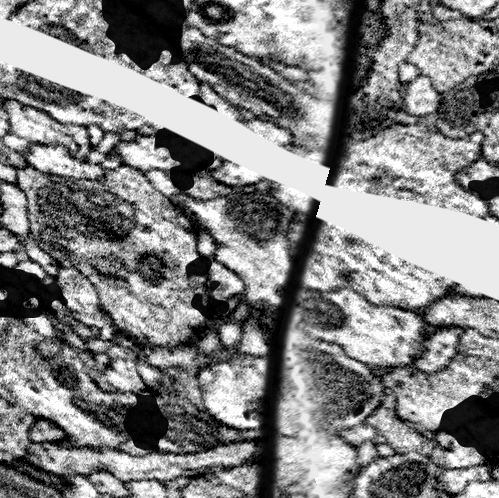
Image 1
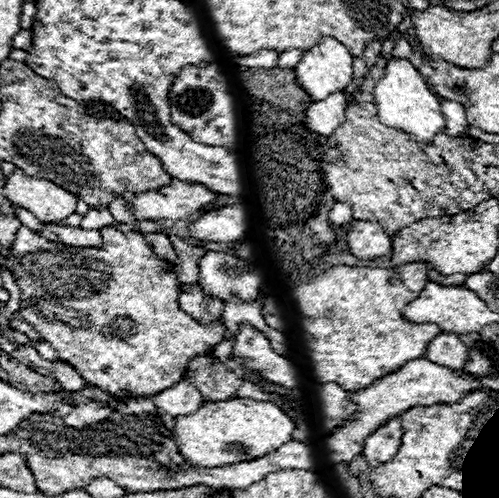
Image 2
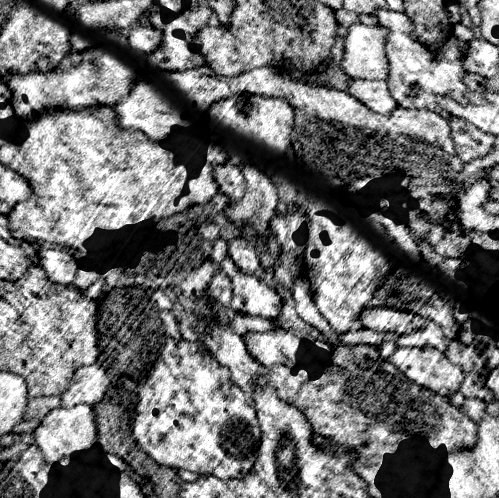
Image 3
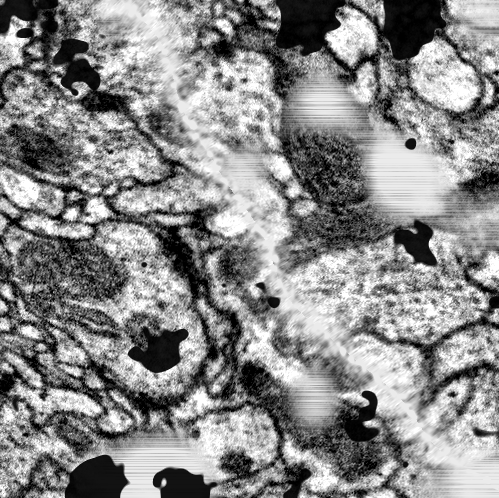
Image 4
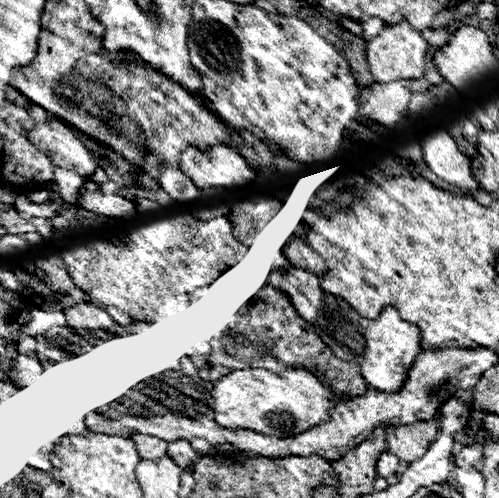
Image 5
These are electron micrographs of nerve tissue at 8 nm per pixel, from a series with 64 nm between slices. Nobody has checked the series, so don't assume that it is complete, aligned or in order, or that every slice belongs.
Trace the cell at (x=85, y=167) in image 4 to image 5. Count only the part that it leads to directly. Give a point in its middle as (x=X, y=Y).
(x=127, y=123)

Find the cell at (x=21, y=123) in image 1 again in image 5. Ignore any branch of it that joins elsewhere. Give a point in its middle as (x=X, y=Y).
(x=65, y=150)

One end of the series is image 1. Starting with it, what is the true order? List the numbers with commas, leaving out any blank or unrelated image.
1, 4, 2, 3, 5

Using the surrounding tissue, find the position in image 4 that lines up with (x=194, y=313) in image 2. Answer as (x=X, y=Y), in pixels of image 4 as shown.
(x=207, y=313)

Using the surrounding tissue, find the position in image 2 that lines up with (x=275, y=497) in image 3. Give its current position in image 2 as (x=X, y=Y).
(x=140, y=63)

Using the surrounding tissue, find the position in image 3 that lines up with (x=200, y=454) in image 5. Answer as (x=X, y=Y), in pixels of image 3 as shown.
(x=316, y=73)

